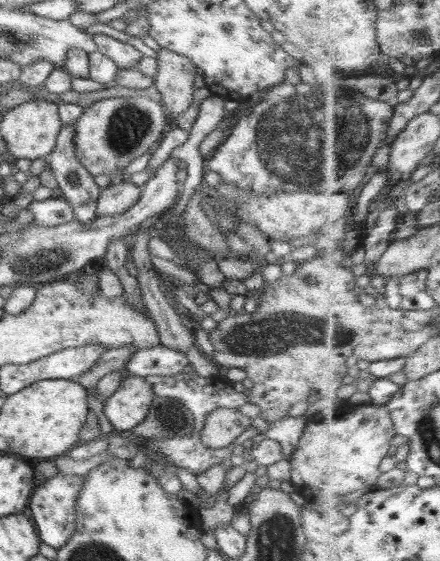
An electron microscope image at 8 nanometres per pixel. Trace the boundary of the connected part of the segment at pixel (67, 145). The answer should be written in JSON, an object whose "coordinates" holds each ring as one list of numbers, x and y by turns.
{"coordinates":[[73,123,62,126,55,147,47,157,47,162,49,164,49,169,53,172,53,175,57,180,57,188,60,189,57,191,58,196,63,197,71,204,74,219,79,223,91,223,97,218,96,205,102,189,95,183,94,176,85,170,85,167,77,161,74,155,74,133,75,128]]}

